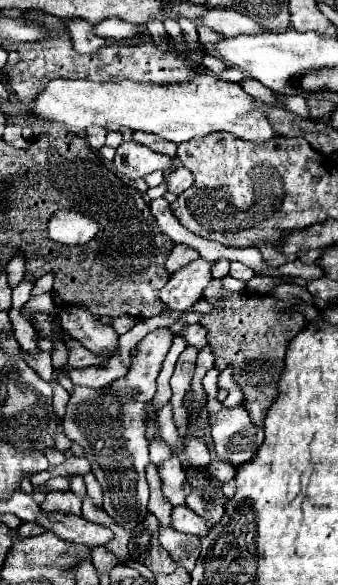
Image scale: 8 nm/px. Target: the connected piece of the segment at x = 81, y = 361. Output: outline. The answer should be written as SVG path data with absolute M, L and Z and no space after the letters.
M65 336L64 342L68 350L68 362L74 368L101 367L108 361L107 357L95 356L88 349L84 348L80 342L70 336Z

